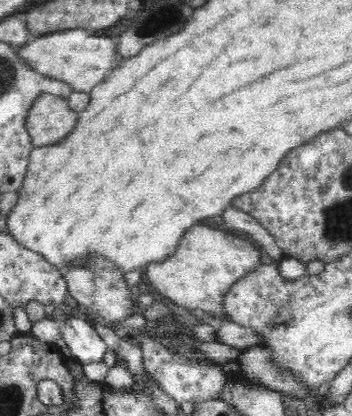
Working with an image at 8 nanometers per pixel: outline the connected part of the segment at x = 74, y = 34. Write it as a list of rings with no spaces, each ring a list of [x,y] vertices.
[[[70,29],[70,31],[52,32],[42,36],[30,38],[28,43],[16,49],[19,61],[23,61],[28,68],[39,75],[52,80],[67,83],[73,91],[90,93],[100,82],[104,81],[108,73],[116,69],[124,59],[116,51],[117,37],[98,37],[88,35],[84,29]]]

